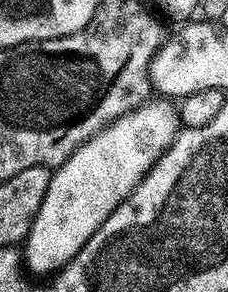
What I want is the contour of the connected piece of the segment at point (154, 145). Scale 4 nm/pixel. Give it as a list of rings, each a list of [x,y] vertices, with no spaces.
[[[151,98],[83,142],[63,164],[57,165],[50,177],[48,194],[44,194],[44,202],[40,202],[40,210],[24,241],[25,265],[50,272],[66,264],[96,234],[112,210],[134,193],[144,170],[163,156],[179,131],[177,107],[169,99]]]

